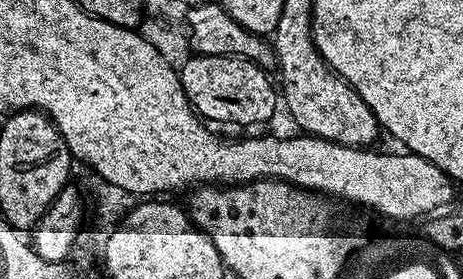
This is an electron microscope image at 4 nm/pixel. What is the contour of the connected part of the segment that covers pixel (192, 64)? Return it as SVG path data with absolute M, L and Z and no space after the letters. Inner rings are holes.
M196 53L194 55L195 58L191 58L188 60L184 66L181 66L179 70L179 79L181 80L181 84L183 85L183 91L187 93L187 98L191 101L191 106L194 108L195 113L199 115L200 118L204 120L210 120L212 123L215 122L236 122L239 126L255 126L258 122L267 122L271 117L275 114L275 109L280 109L281 106L281 98L277 93L277 86L270 82L267 79L268 71L264 69L262 66L258 66L255 62L250 62L247 58L236 58L233 54L201 54Z

